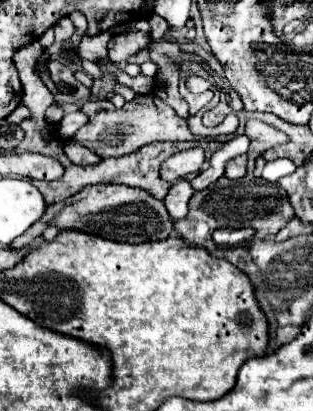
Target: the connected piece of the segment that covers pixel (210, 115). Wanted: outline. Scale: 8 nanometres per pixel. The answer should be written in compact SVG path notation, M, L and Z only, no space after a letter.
M222 93L219 103L204 113L202 118L203 124L205 126L219 125L232 112L233 109L227 101L226 94Z

